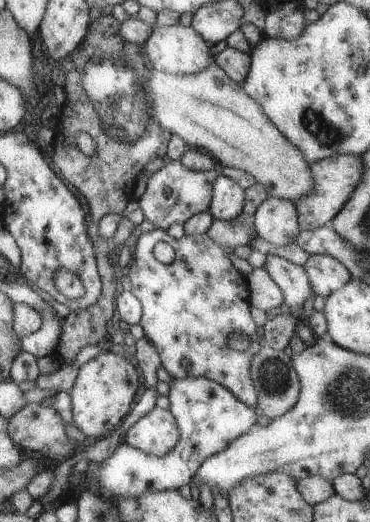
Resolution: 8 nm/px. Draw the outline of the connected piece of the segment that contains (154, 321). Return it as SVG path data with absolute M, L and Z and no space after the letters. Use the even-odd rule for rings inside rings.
M155 228L150 233L140 235L134 249L135 259L130 261L130 282L132 293L143 306L140 327L144 329L145 337L154 345L160 355L161 366L166 369L173 380L190 377L204 377L226 387L235 397L245 405L257 409L258 395L250 377L250 361L262 349L263 338L258 335L258 327L251 315L250 291L246 277L236 271L228 254L213 241L207 233L188 235L174 239L168 231ZM158 242L166 242L176 253L170 265L160 263L153 255L153 248ZM234 333L246 333L250 337L250 349L236 351L228 345L228 337ZM182 361L188 361L188 367Z

